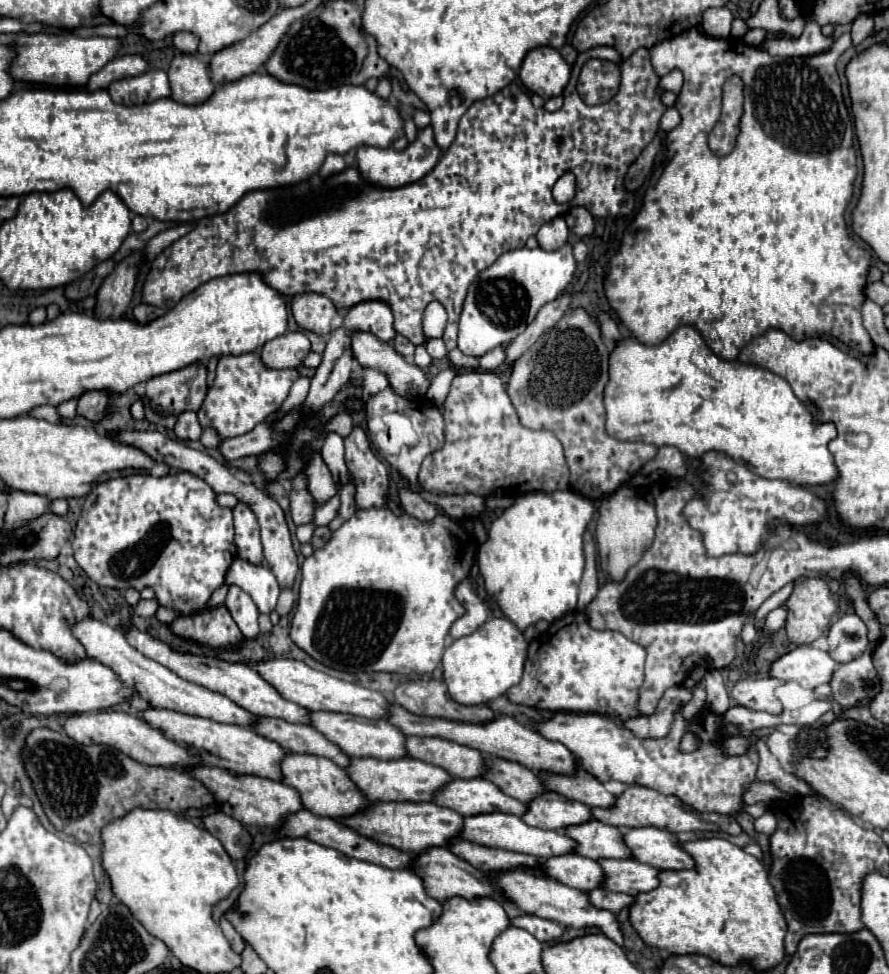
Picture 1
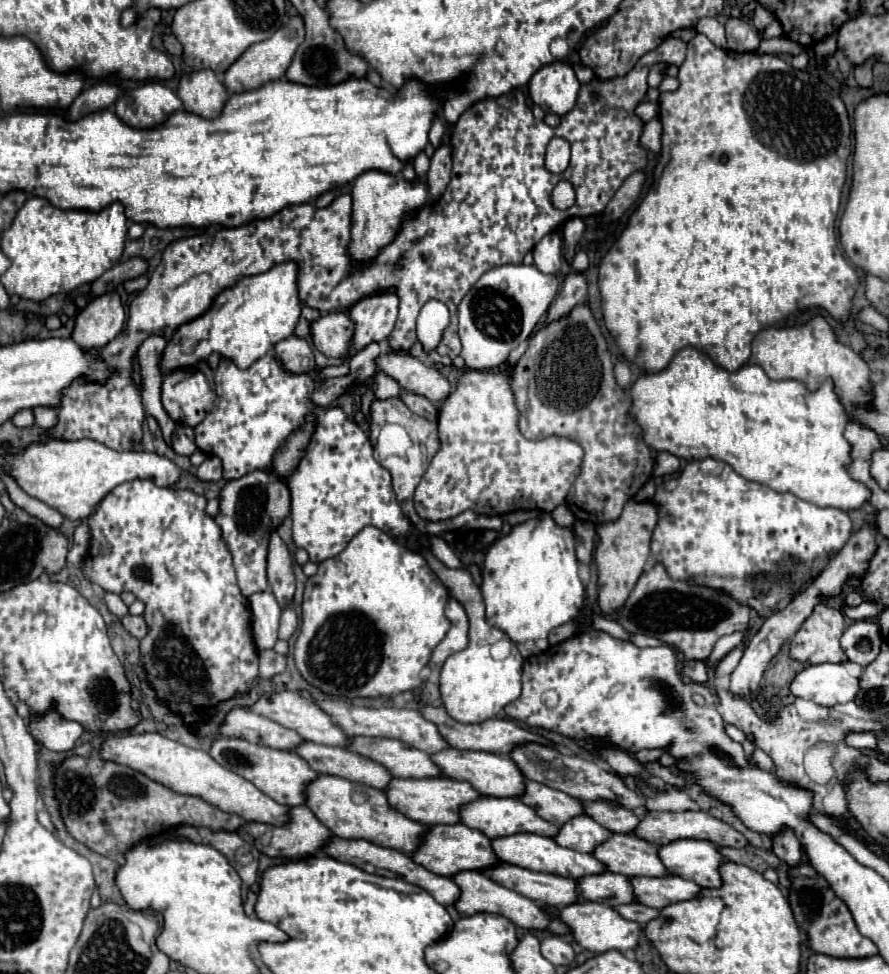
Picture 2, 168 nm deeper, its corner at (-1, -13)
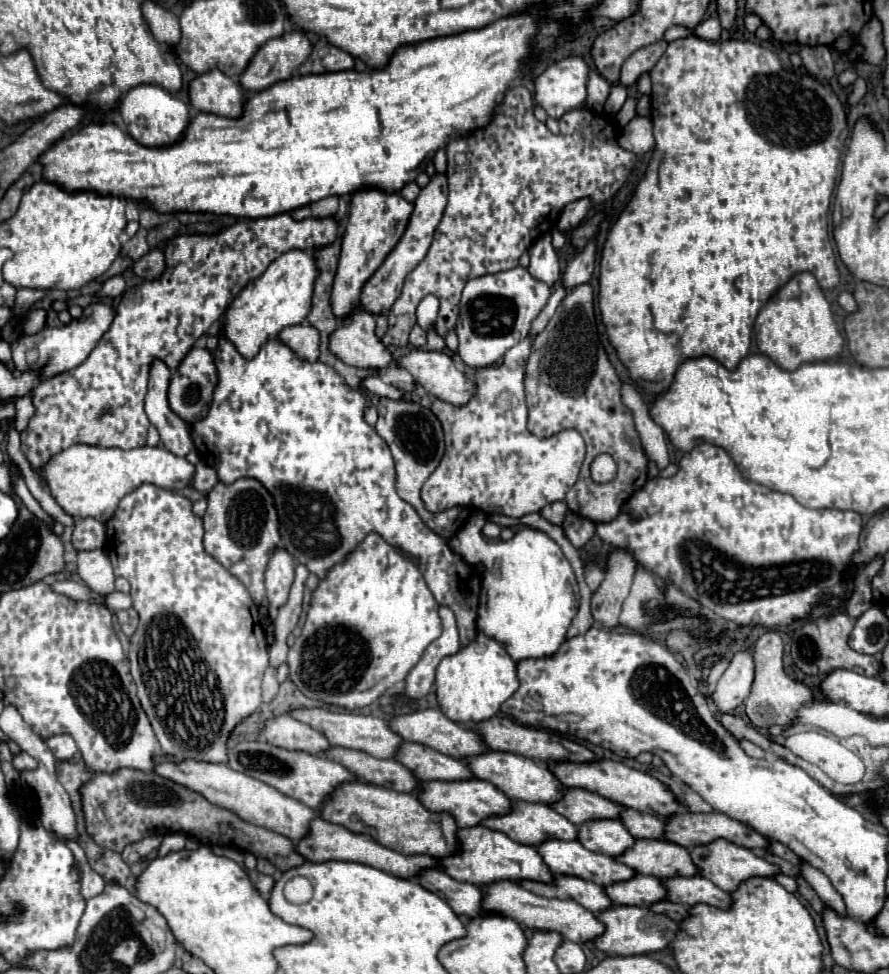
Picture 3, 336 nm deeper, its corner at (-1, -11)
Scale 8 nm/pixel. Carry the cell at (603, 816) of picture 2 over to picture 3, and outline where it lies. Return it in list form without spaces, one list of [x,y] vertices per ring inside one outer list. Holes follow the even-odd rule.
[[[626,808],[626,814],[622,814],[620,822],[634,834],[634,838],[662,838],[664,822],[652,814],[644,814],[632,808]]]

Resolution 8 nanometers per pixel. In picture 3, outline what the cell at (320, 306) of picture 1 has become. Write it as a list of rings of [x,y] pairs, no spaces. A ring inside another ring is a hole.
[[[354,310],[344,316],[338,328],[330,334],[328,348],[342,362],[358,368],[386,368],[392,362],[388,348],[374,334],[374,316],[364,310]]]

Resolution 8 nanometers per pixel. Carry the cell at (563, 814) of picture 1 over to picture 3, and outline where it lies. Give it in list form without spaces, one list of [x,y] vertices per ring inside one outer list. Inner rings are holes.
[[[584,822],[578,826],[578,842],[600,854],[618,856],[634,844],[634,838],[622,826],[622,822]]]

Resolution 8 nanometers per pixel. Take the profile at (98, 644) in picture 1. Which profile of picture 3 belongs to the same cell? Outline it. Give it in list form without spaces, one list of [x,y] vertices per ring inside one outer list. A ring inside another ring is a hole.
[[[288,714],[268,718],[266,728],[260,732],[260,740],[286,750],[306,750],[308,754],[322,754],[330,748],[330,742],[308,724],[302,724]]]

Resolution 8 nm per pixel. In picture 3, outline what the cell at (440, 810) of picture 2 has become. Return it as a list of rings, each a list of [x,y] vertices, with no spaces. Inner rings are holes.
[[[470,778],[470,780],[458,780],[458,782],[426,782],[426,790],[418,794],[418,800],[426,810],[434,810],[436,814],[446,812],[456,820],[458,828],[468,828],[468,826],[478,826],[480,820],[486,816],[496,816],[496,814],[506,814],[512,806],[510,798],[506,798],[498,788],[494,788],[490,782]]]

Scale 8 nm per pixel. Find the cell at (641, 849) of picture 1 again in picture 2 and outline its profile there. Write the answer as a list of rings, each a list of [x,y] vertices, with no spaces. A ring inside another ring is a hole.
[[[676,840],[658,852],[670,874],[694,880],[702,888],[720,888],[720,866],[726,858],[710,840]]]

